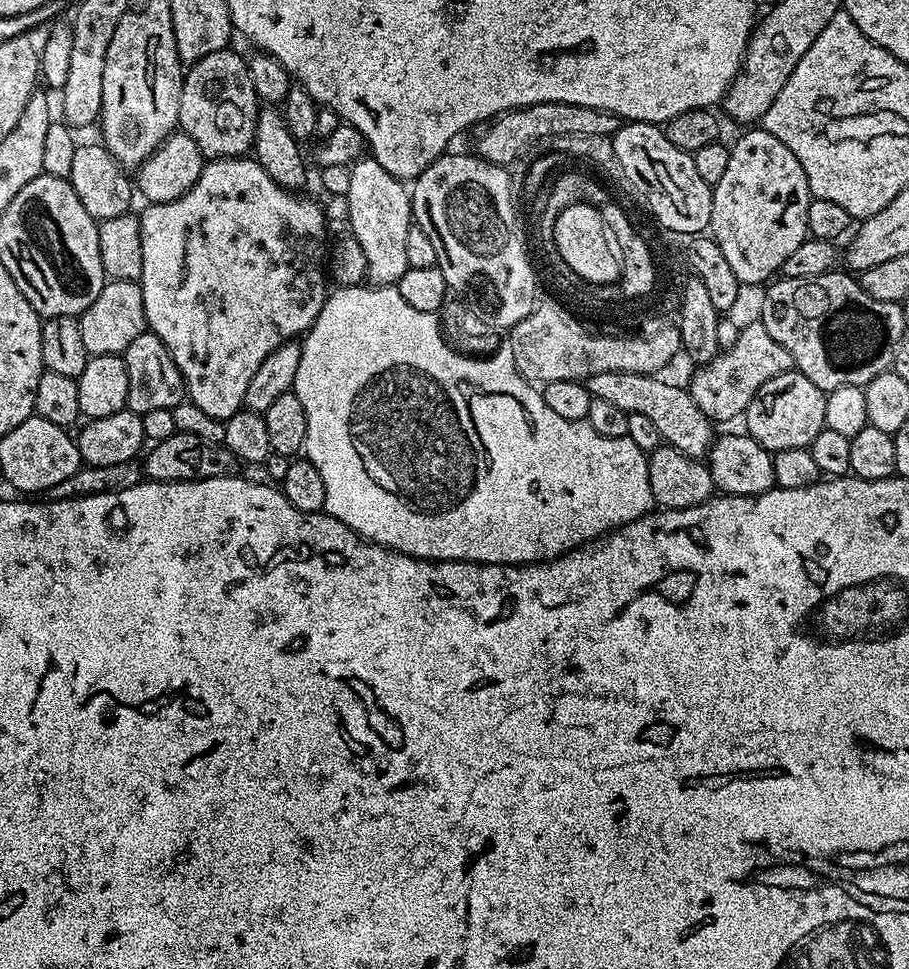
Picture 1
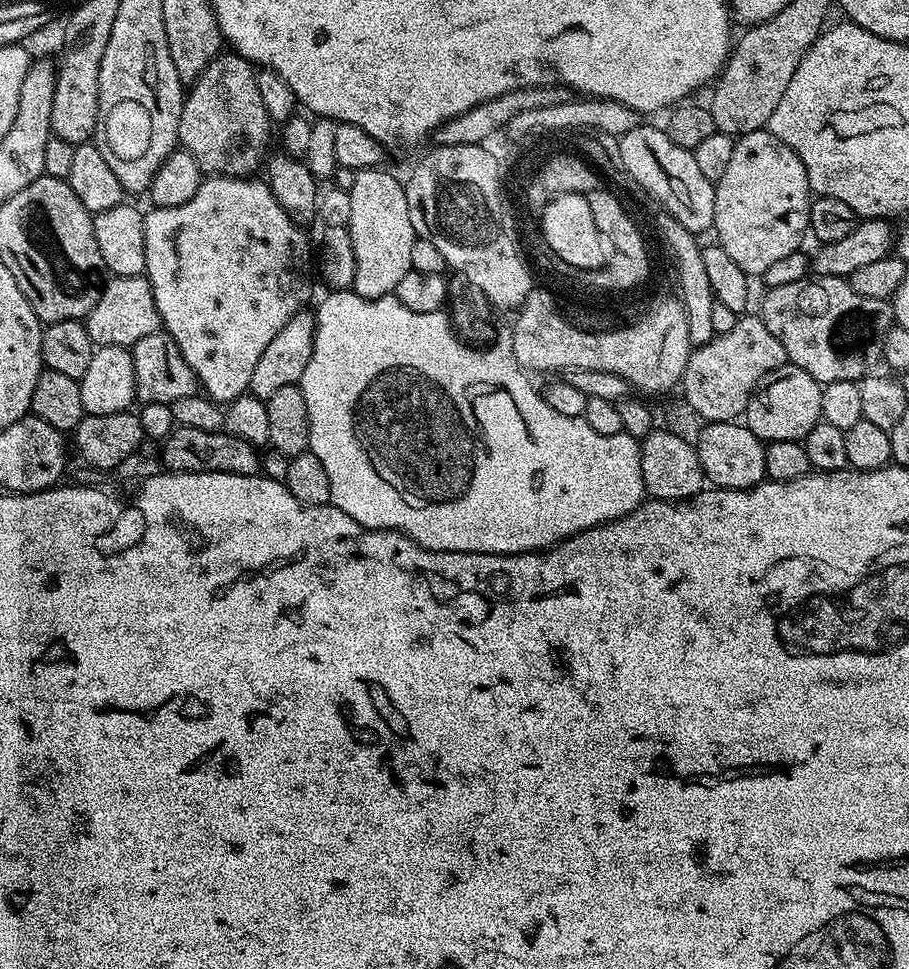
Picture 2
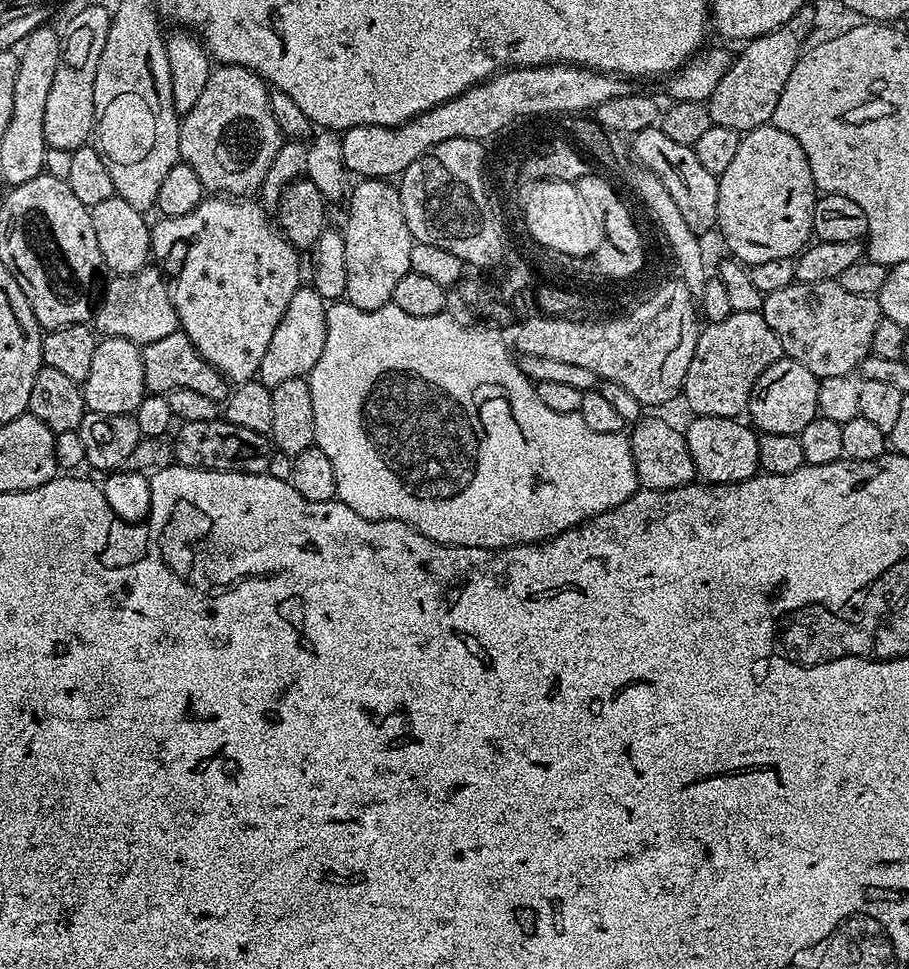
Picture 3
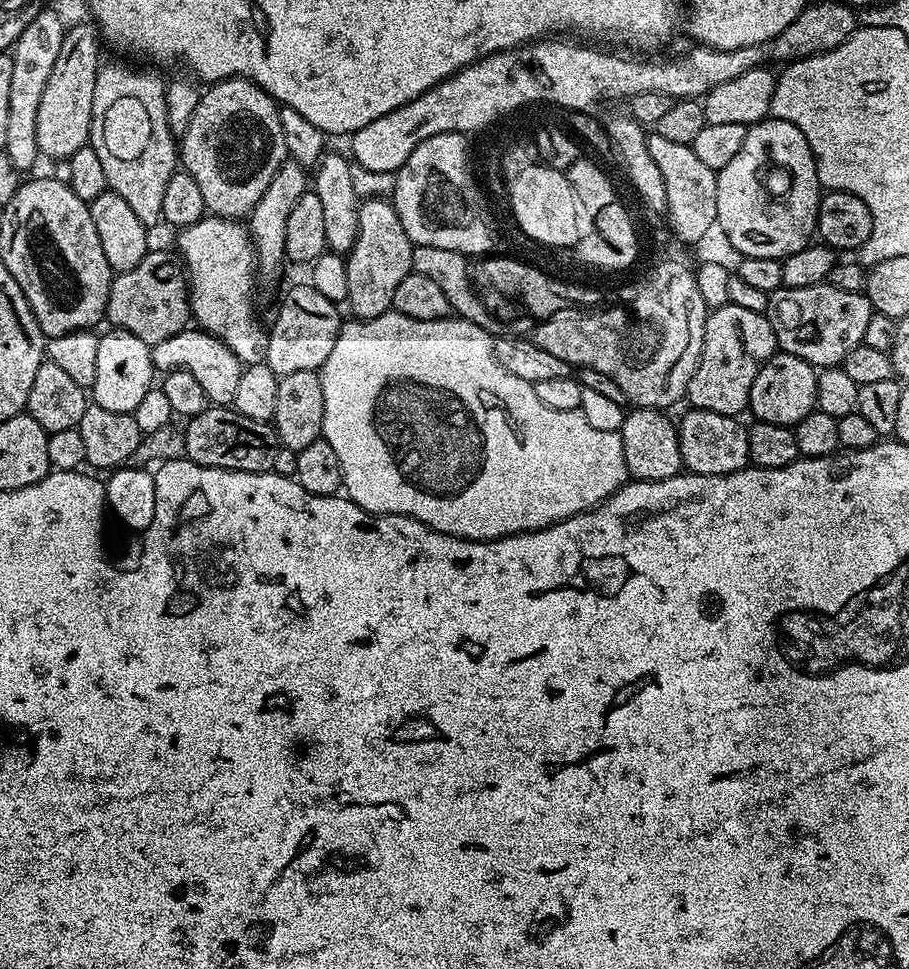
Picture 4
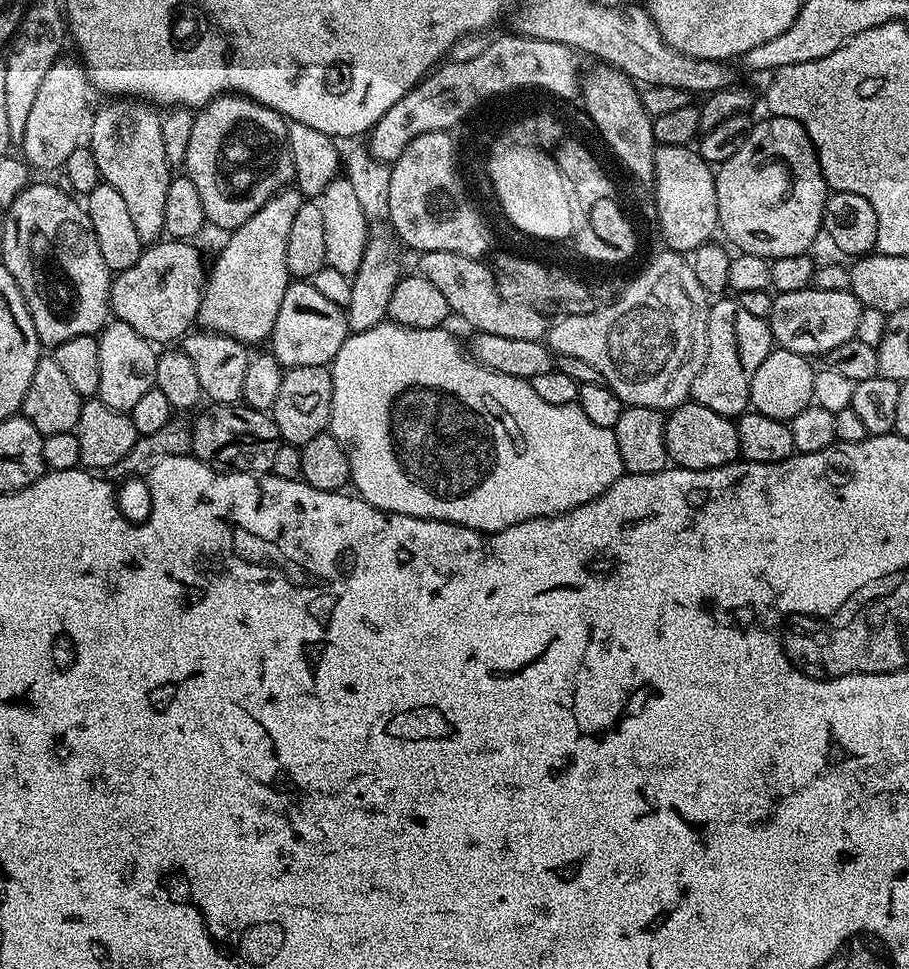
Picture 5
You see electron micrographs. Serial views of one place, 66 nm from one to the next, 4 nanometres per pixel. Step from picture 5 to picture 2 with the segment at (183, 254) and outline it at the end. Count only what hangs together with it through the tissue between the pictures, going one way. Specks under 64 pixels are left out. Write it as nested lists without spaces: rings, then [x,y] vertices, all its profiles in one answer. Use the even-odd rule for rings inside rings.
[[[112,276],[101,288],[98,302],[88,311],[84,325],[93,345],[101,348],[118,346],[131,349],[138,338],[146,338],[146,334],[161,331],[160,315],[154,306],[154,294],[148,277]]]

